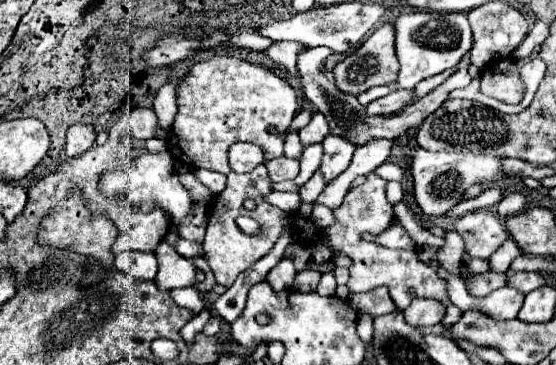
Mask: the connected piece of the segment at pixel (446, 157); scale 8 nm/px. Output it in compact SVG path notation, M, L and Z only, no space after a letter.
M418 148L412 156L412 176L414 176L414 196L422 212L428 216L444 216L460 204L462 192L470 184L492 184L502 178L512 178L502 168L502 158L492 154L456 154L456 152L428 152Z

